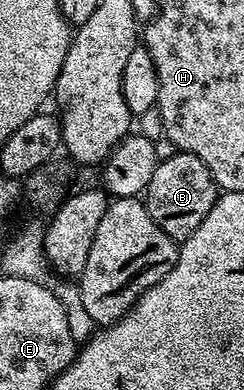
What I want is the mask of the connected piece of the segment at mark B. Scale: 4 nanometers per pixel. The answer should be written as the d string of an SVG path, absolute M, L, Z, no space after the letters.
M177 150L173 154L173 158L165 158L156 163L153 178L149 178L147 183L145 203L153 222L157 222L157 226L161 226L161 230L165 230L165 234L169 234L169 238L182 242L189 238L189 234L193 234L193 230L197 230L197 226L201 226L205 214L209 214L209 210L216 207L215 199L218 196L221 196L221 190L215 185L213 174L209 174L209 166L205 166L205 162L201 162L201 158Z

